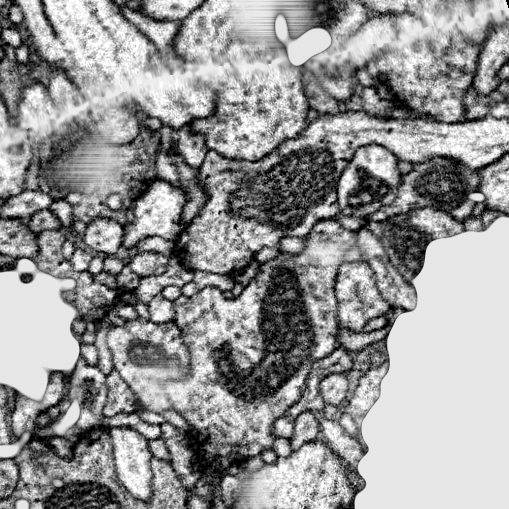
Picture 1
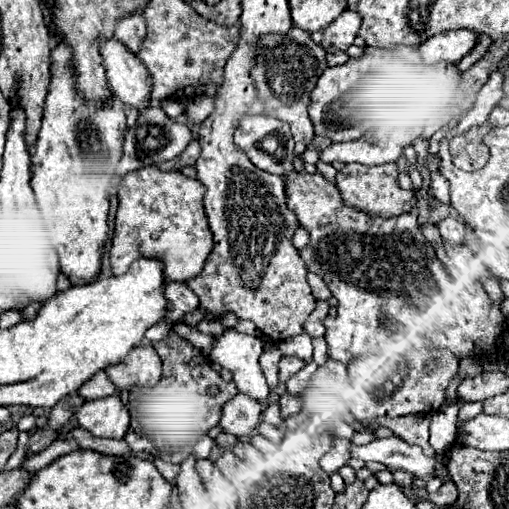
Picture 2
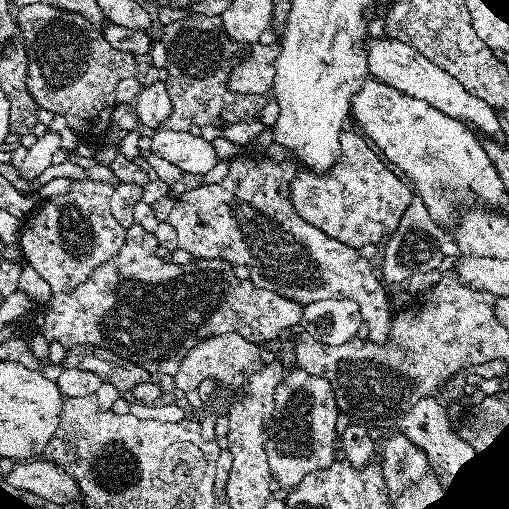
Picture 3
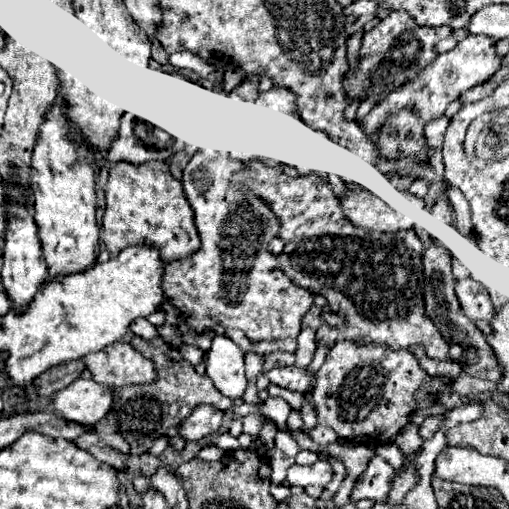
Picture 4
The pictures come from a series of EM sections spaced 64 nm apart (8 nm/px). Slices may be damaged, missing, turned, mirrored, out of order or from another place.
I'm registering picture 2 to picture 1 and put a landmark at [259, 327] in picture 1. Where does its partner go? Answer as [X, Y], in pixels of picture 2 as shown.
[375, 286]

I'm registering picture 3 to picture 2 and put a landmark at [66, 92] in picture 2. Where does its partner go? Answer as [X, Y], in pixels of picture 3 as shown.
[508, 217]

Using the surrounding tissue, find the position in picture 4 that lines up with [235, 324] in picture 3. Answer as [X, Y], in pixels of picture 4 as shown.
[332, 208]

